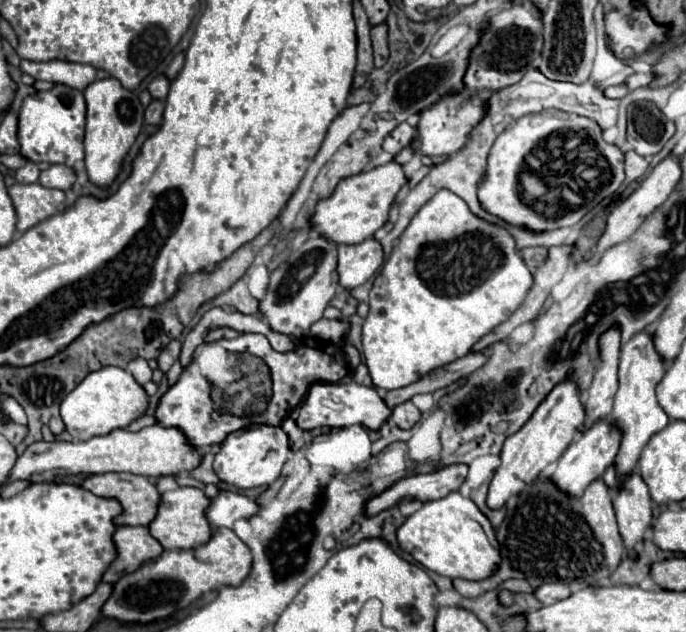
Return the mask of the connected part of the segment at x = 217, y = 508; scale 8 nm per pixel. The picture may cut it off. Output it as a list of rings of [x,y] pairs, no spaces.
[[[221,491],[207,509],[207,519],[213,529],[233,527],[239,519],[249,519],[259,513],[259,503],[235,491]]]

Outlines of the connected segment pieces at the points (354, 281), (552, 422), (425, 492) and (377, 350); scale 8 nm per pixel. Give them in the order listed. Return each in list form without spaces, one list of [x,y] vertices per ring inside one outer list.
[[[365,239],[357,245],[339,245],[339,283],[347,289],[363,285],[383,265],[383,247],[379,241]]]
[[[567,377],[565,381],[561,381],[553,387],[553,391],[535,409],[531,419],[517,433],[513,433],[505,439],[505,445],[501,451],[501,465],[495,471],[495,477],[489,485],[487,505],[493,509],[499,509],[507,503],[507,499],[513,493],[521,493],[531,481],[537,479],[537,475],[549,463],[557,461],[563,455],[563,451],[573,441],[575,433],[583,429],[583,423],[585,423],[585,407],[581,403],[579,387],[571,377]]]
[[[447,465],[427,475],[415,475],[415,477],[401,479],[393,487],[389,487],[387,491],[383,491],[381,495],[373,497],[367,503],[367,515],[377,515],[379,511],[397,505],[407,495],[419,501],[441,499],[443,495],[459,491],[463,481],[467,479],[467,471],[469,471],[467,465]]]
[[[443,189],[439,191],[429,203],[425,203],[419,213],[411,219],[409,227],[403,231],[403,235],[399,237],[397,245],[393,247],[393,253],[389,257],[389,261],[383,265],[381,273],[377,275],[375,283],[373,283],[373,289],[369,293],[369,315],[365,319],[365,325],[362,328],[362,355],[364,357],[364,363],[367,363],[367,369],[369,369],[369,375],[373,379],[373,385],[377,389],[383,389],[383,391],[393,391],[393,389],[399,389],[399,387],[407,387],[415,381],[419,381],[423,375],[429,375],[435,367],[441,367],[441,365],[449,365],[453,363],[455,359],[461,359],[463,355],[467,355],[471,351],[471,347],[485,335],[489,333],[491,329],[495,329],[499,323],[503,323],[517,307],[519,303],[525,299],[529,287],[533,285],[533,277],[527,269],[527,265],[523,263],[523,259],[517,255],[515,251],[515,241],[513,237],[499,225],[493,225],[493,223],[487,223],[479,217],[475,217],[467,203],[457,197],[455,193]]]

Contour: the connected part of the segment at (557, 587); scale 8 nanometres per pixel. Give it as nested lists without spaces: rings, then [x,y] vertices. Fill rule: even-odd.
[[[547,583],[547,585],[541,585],[537,591],[535,591],[535,597],[545,603],[545,605],[551,605],[551,603],[557,603],[559,599],[563,597],[571,597],[573,591],[567,587],[567,585],[561,585],[561,583]]]

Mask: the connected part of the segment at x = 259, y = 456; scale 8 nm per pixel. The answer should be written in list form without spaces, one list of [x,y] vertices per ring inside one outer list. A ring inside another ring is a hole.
[[[251,425],[247,429],[231,433],[223,445],[221,451],[215,455],[213,469],[217,477],[229,485],[235,485],[239,489],[251,489],[259,485],[271,485],[283,471],[283,465],[287,463],[289,455],[289,437],[281,427],[273,425]]]

